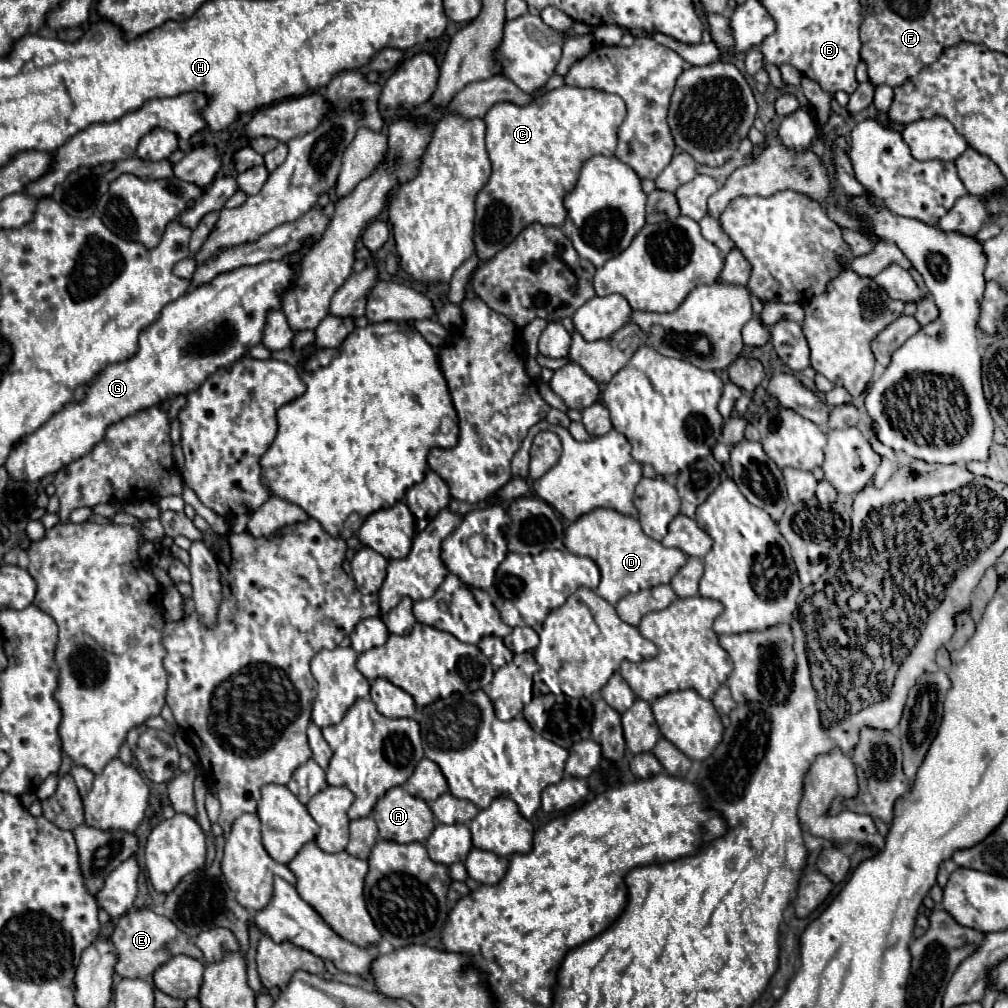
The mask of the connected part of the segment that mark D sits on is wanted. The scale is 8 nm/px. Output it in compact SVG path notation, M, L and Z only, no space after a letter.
M594 509L582 515L566 529L564 545L570 553L590 557L598 565L602 579L596 595L606 599L610 605L616 605L628 593L670 583L670 579L686 561L686 555L680 549L664 547L660 541L642 531L638 519L626 517L614 509Z

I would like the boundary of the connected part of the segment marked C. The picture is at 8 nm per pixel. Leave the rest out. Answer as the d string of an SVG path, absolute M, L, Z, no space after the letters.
M568 85L524 107L496 103L484 117L492 175L476 197L474 245L478 259L490 261L532 223L560 227L568 217L564 197L574 189L582 163L594 155L614 155L616 131L624 117L626 105L620 97Z

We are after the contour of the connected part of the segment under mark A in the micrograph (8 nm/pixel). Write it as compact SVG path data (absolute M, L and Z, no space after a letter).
M392 787L372 811L380 829L380 839L396 843L424 843L434 829L434 813L420 797L412 797L402 787Z

